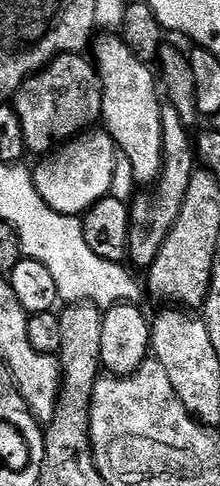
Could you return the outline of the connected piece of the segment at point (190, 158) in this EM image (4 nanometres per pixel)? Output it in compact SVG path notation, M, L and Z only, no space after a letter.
M165 102L161 106L160 120L162 121L162 145L164 146L164 164L160 170L160 178L156 180L151 189L145 190L148 191L145 195L138 196L134 201L131 200L128 208L130 235L127 262L141 269L151 267L174 221L178 221L178 209L182 209L186 185L190 185L190 177L194 170L194 139L189 128L184 127L174 105Z

